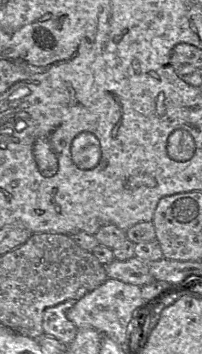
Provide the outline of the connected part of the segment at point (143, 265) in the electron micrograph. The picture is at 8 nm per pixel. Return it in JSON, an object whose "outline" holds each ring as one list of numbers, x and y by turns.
{"outline":[[134,256,126,261,114,260,104,265,108,278,142,287,156,281,151,275,148,262]]}

